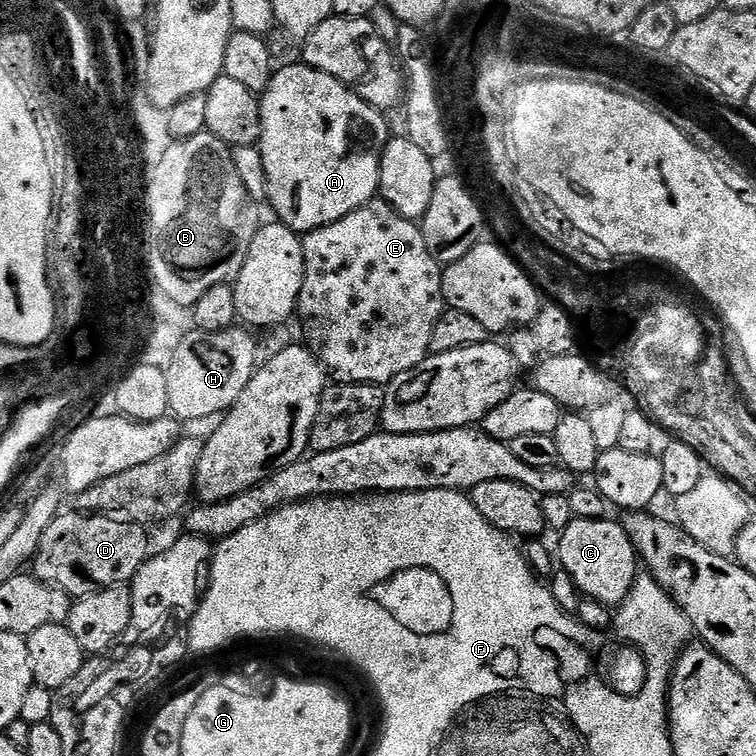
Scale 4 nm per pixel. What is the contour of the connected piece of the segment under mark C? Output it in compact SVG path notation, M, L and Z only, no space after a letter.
M612 518L602 520L578 520L570 522L566 530L559 533L560 556L558 552L558 564L572 575L572 580L584 591L583 595L590 600L597 600L609 606L619 606L624 603L632 589L632 584L637 578L638 557L632 540L626 534L623 523L612 521Z

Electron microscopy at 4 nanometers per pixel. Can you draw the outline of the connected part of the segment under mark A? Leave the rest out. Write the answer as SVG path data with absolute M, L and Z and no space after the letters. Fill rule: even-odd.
M297 62L297 64L288 64L285 68L277 67L272 74L272 80L268 83L268 89L259 97L260 102L260 143L258 145L262 154L262 166L266 168L266 186L268 187L267 203L272 204L276 211L275 219L294 229L297 234L312 232L315 228L326 226L330 222L338 222L346 218L354 210L358 210L364 204L369 204L371 200L377 199L380 190L380 179L378 170L380 169L380 159L384 145L390 139L389 121L381 109L370 106L363 100L352 88L348 88L338 78L334 78L325 72L319 72L309 64Z

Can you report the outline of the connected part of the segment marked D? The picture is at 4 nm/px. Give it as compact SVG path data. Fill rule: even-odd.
M71 511L57 516L46 534L42 534L36 558L30 565L31 575L73 598L89 596L101 588L131 585L149 557L145 525L112 514Z

